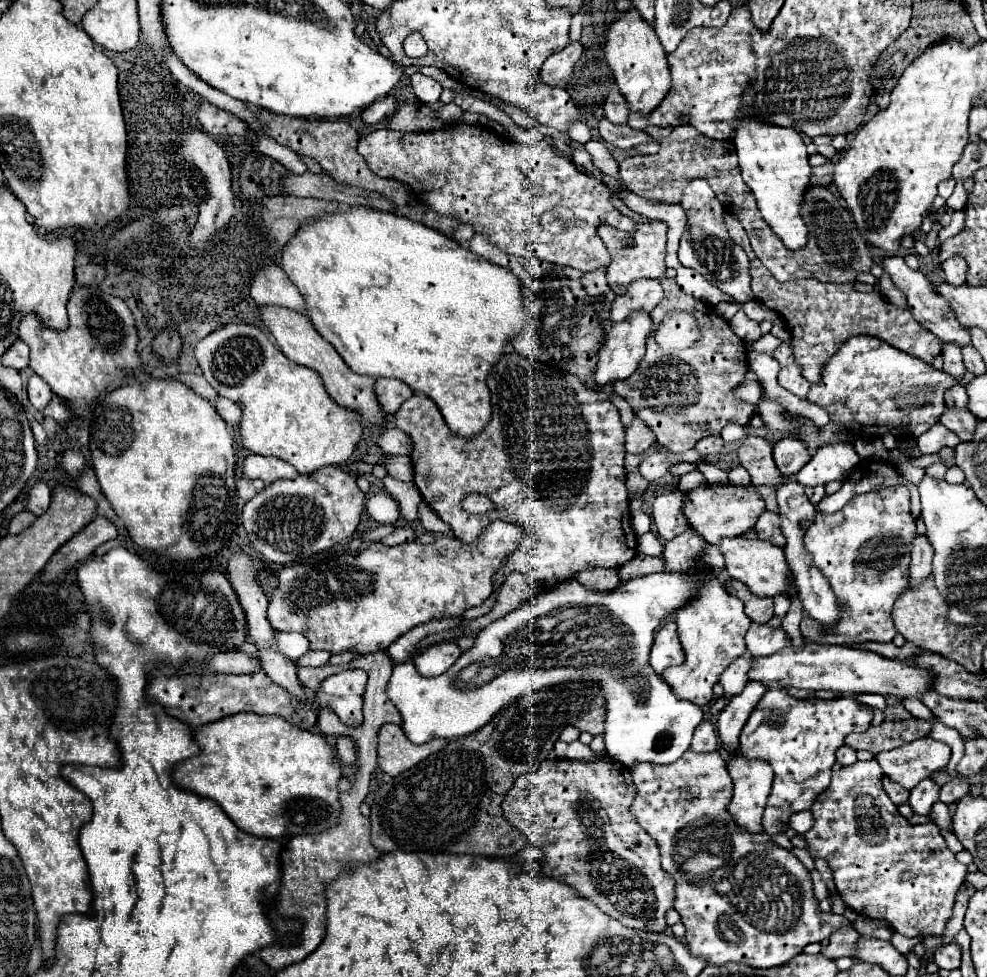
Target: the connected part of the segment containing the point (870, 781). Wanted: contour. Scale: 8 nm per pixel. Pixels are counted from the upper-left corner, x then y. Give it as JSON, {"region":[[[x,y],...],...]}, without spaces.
{"region":[[[876,759],[856,761],[842,767],[840,773],[834,773],[830,787],[816,797],[810,811],[814,815],[814,827],[802,835],[808,843],[806,851],[812,859],[824,859],[830,865],[838,897],[848,909],[870,919],[886,921],[904,937],[944,933],[944,925],[952,915],[956,893],[964,883],[968,869],[948,849],[936,823],[912,825],[898,813],[898,807],[886,797],[882,767]]]}

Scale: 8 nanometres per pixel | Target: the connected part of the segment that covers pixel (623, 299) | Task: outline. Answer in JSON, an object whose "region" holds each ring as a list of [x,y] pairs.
{"region":[[[638,279],[634,281],[628,291],[614,299],[610,317],[612,321],[624,321],[632,311],[646,311],[650,313],[664,297],[662,285],[658,279]]]}

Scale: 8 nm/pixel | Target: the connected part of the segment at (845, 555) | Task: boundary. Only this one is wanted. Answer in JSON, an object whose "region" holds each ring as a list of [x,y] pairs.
{"region":[[[906,485],[858,495],[836,513],[818,513],[804,535],[804,547],[830,581],[840,603],[840,619],[834,625],[822,625],[826,635],[842,635],[854,643],[892,641],[896,633],[890,613],[898,593],[908,585],[910,537],[914,533],[916,525],[910,515],[910,491]]]}

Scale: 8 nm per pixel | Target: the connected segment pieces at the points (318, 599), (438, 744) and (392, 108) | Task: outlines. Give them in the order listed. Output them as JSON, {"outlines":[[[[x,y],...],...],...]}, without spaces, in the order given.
{"outlines":[[[[494,519],[484,527],[474,545],[464,545],[454,535],[444,535],[432,545],[422,545],[418,541],[396,547],[370,543],[370,547],[358,555],[340,555],[316,563],[300,561],[280,571],[280,585],[270,599],[268,619],[278,631],[298,631],[306,635],[310,649],[324,649],[330,653],[356,651],[362,655],[386,651],[390,643],[416,625],[442,617],[460,617],[464,609],[482,605],[494,593],[492,577],[518,549],[524,535],[522,525]]],[[[384,725],[378,737],[378,767],[386,775],[400,775],[402,771],[418,765],[432,753],[448,745],[448,739],[430,741],[424,745],[412,743],[400,725]]],[[[388,95],[388,97],[380,99],[378,103],[372,103],[370,107],[366,107],[362,111],[362,121],[364,123],[380,123],[396,113],[396,105],[398,105],[398,99],[394,95]]]]}

